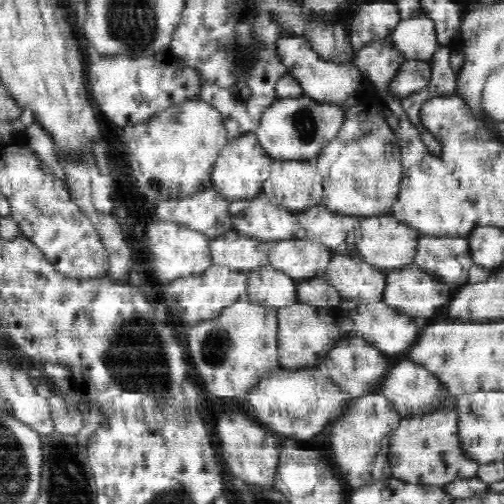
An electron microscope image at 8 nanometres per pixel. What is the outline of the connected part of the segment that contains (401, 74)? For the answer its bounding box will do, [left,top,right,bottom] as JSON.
[388,59,431,99]

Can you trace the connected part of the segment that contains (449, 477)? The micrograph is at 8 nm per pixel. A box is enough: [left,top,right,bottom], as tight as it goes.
[389,394,480,489]

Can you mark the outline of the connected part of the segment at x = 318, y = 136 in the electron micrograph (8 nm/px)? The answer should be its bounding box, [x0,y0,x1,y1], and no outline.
[254,94,346,160]

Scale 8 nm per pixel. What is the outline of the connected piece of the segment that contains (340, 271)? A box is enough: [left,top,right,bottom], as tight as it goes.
[322,253,387,305]

